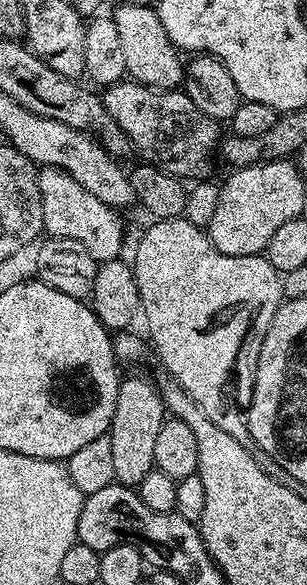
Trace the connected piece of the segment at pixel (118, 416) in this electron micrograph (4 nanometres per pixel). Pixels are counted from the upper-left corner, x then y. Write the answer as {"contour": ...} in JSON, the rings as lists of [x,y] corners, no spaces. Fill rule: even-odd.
{"contour":[[[123,376],[118,383],[116,411],[112,411],[112,423],[108,436],[112,443],[112,471],[114,480],[120,486],[136,487],[148,471],[155,469],[156,438],[160,436],[160,427],[168,420],[166,405],[161,392],[150,386],[146,377]]]}

